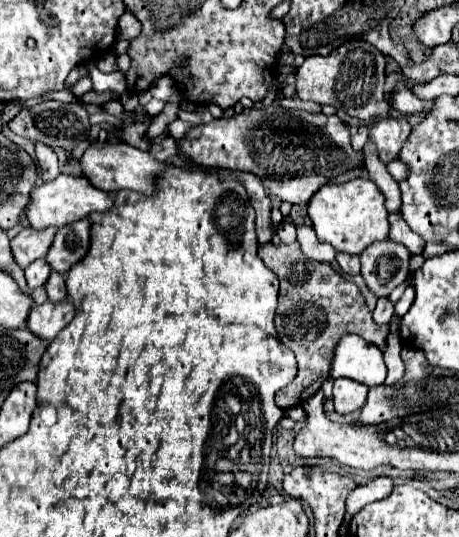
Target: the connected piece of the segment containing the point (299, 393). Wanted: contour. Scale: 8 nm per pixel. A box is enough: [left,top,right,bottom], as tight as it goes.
[258,243,390,409]

